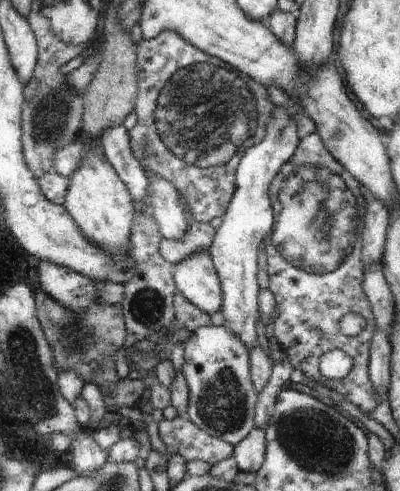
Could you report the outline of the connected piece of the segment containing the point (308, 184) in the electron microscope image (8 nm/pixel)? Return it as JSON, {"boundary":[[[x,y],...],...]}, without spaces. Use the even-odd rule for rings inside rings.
{"boundary":[[[319,133],[302,138],[295,153],[284,163],[272,179],[269,199],[276,217],[274,229],[262,242],[266,250],[268,290],[278,304],[278,318],[272,324],[272,332],[279,345],[286,351],[294,369],[303,372],[311,381],[325,385],[343,394],[364,413],[371,413],[382,401],[369,379],[370,343],[377,328],[367,294],[363,289],[362,226],[365,202],[360,192],[361,184],[340,164],[324,146]],[[348,312],[356,312],[366,320],[363,331],[355,337],[340,333],[340,319]],[[334,349],[347,354],[353,362],[343,381],[326,378],[320,372],[320,357]]]}

